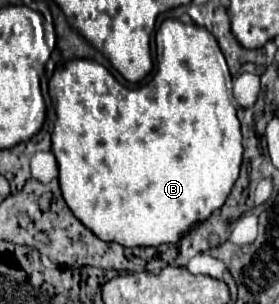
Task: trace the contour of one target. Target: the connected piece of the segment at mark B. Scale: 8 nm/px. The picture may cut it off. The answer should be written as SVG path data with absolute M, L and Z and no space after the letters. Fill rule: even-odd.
M168 18L160 24L156 32L156 60L158 60L158 70L152 82L142 84L138 88L122 86L102 64L94 60L70 60L57 67L49 81L49 95L56 110L56 120L51 133L52 154L56 156L60 168L58 180L62 196L72 214L104 242L118 242L122 246L176 244L194 224L206 220L214 210L218 210L224 204L224 200L234 188L234 182L238 180L243 159L242 134L240 134L237 109L228 96L228 88L224 82L222 68L226 66L226 60L224 54L220 52L216 38L202 26L182 24L178 20ZM102 94L106 94L106 102L110 102L110 98L118 98L118 106L110 106L110 114L102 114Z

